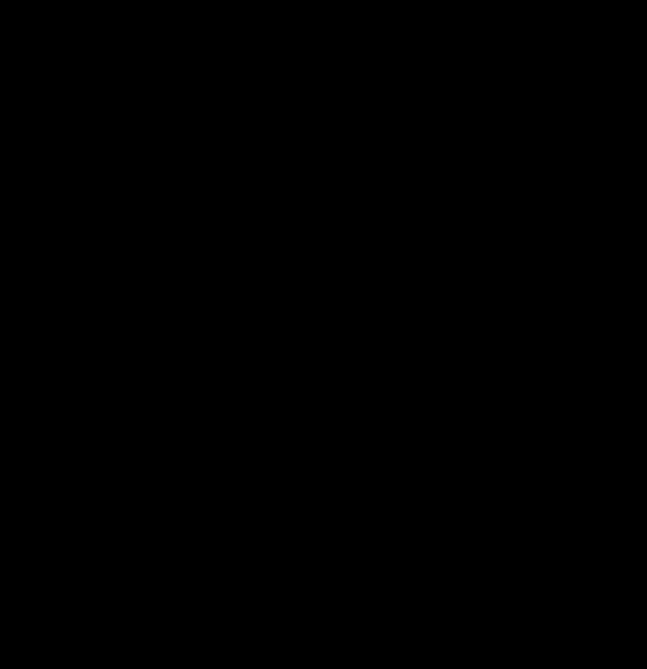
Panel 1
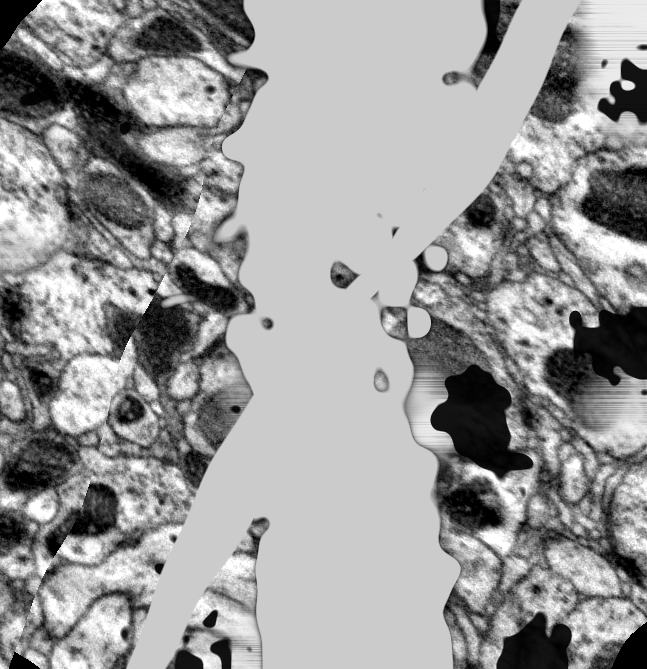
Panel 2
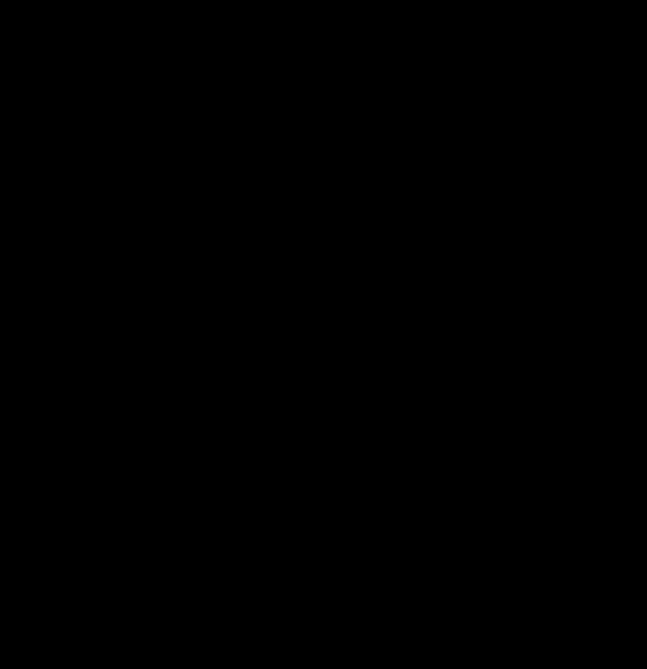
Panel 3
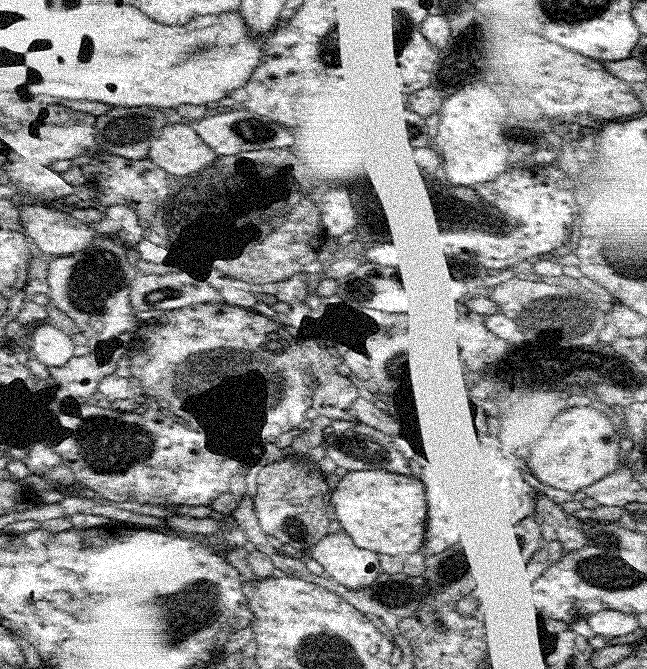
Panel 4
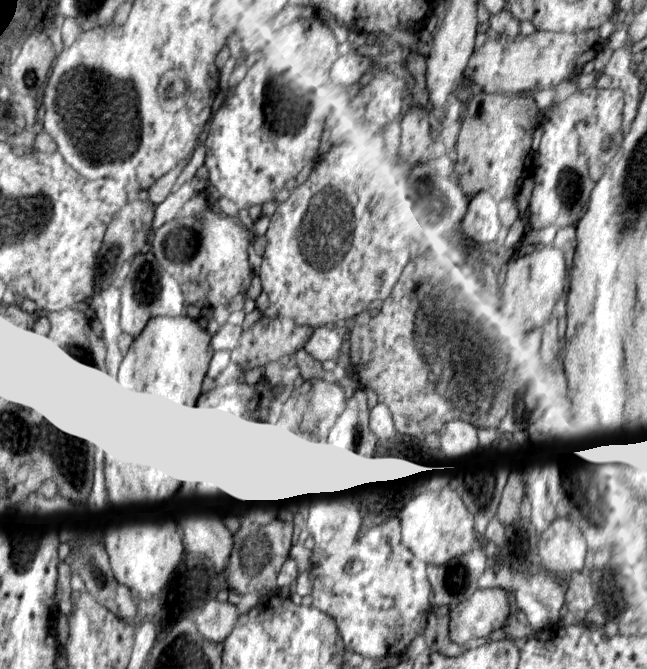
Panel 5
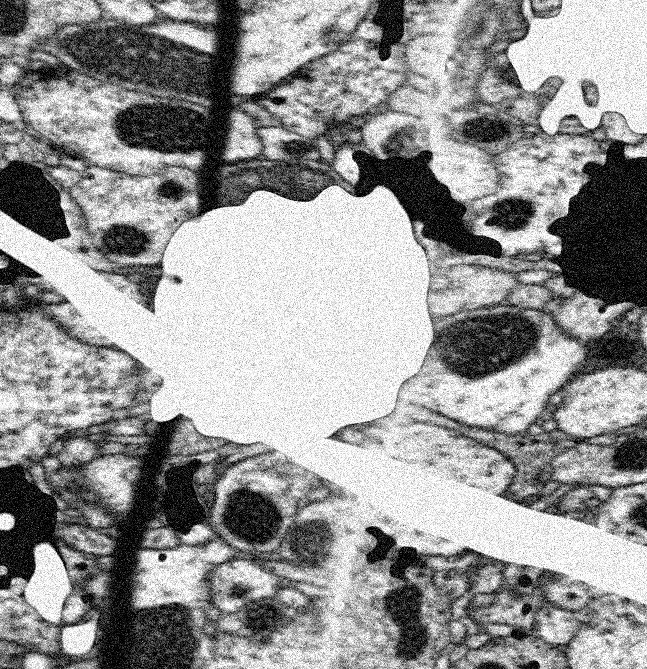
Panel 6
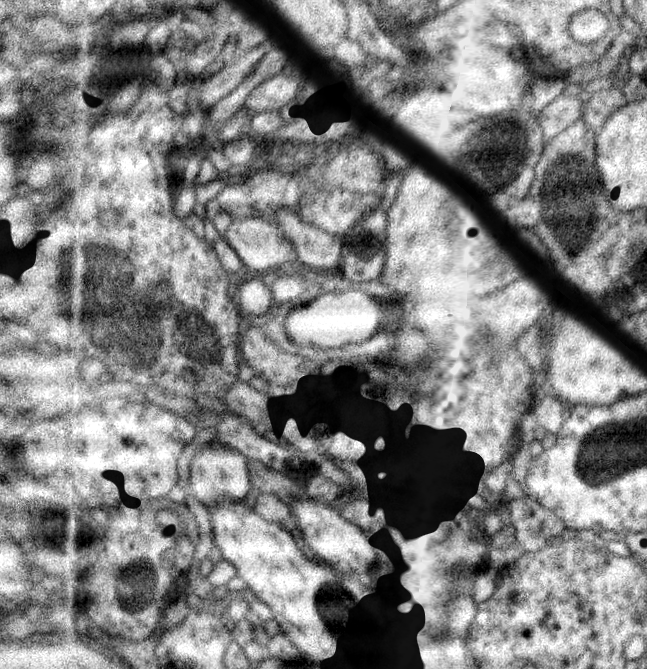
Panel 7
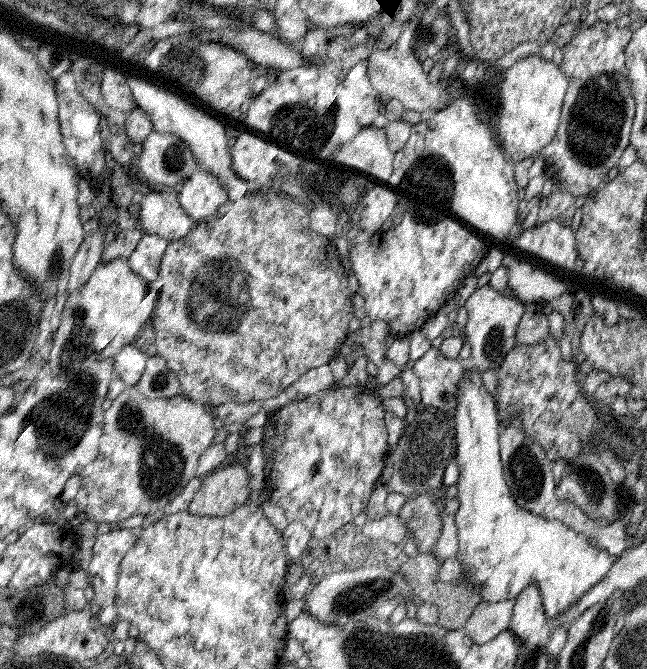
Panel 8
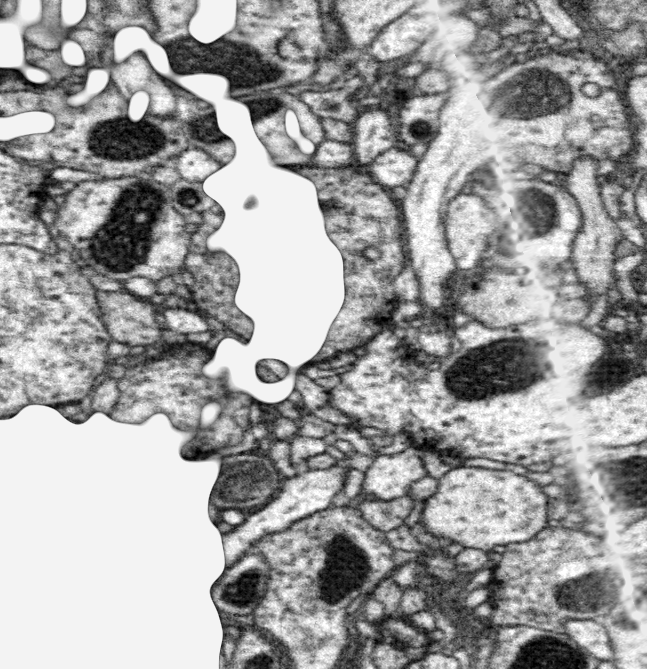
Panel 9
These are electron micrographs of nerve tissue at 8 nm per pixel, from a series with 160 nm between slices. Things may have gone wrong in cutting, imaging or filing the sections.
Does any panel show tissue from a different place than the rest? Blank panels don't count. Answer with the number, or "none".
7

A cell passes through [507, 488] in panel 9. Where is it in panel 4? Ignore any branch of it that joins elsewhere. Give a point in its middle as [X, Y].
[385, 513]

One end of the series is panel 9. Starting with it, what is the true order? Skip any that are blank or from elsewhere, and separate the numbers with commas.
9, 8, 6, 5, 2, 4

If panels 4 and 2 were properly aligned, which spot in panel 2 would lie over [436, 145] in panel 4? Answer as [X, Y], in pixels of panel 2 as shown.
[122, 386]

